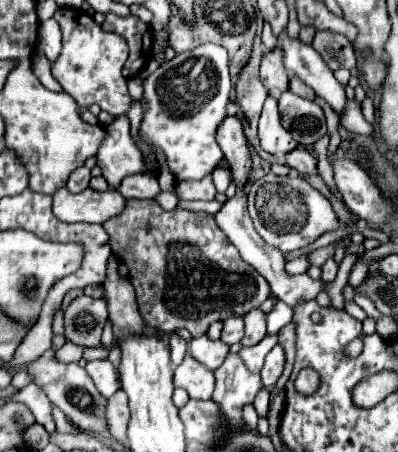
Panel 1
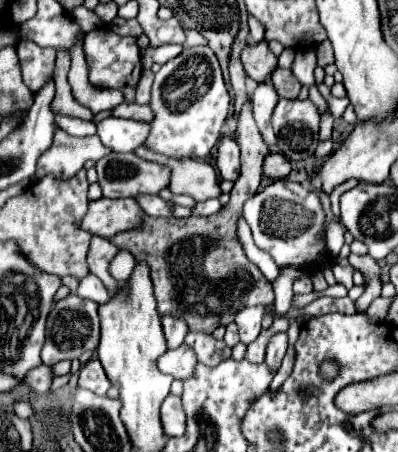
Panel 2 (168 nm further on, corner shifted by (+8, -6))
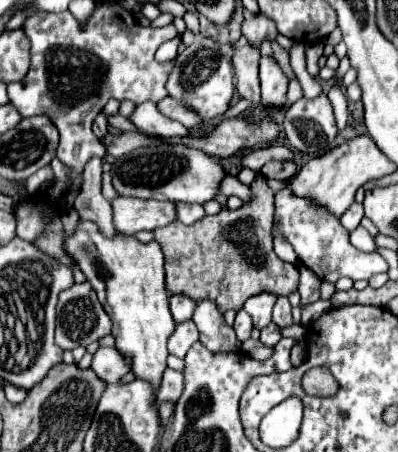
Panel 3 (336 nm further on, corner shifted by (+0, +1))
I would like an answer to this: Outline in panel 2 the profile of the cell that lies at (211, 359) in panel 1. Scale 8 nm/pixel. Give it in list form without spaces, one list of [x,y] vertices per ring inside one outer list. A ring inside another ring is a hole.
[[[188,332],[186,344],[196,352],[196,358],[204,366],[218,366],[222,360],[230,358],[230,348],[224,344],[224,340],[214,340],[210,334],[200,332]]]

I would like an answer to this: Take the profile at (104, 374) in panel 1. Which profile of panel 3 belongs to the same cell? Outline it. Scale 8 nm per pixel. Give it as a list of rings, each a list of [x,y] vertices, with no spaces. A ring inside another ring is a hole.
[[[100,347],[94,353],[92,369],[96,371],[96,375],[102,381],[118,383],[130,371],[130,361],[120,351],[116,351],[114,347]]]

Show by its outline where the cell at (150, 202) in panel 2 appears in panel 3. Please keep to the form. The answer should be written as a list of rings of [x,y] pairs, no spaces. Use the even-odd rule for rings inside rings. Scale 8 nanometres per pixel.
[[[184,203],[184,205],[176,205],[178,209],[178,219],[184,223],[184,225],[194,225],[198,223],[200,219],[204,219],[206,211],[202,205],[190,205],[190,203]]]

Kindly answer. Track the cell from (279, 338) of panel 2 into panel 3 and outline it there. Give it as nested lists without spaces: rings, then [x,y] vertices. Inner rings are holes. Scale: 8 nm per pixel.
[[[278,297],[276,305],[274,305],[274,315],[272,321],[280,327],[290,327],[292,325],[292,307],[288,303],[288,297]]]

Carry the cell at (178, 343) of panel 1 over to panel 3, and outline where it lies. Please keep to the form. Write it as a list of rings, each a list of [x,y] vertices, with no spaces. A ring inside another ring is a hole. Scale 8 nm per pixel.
[[[170,295],[170,311],[176,323],[192,319],[192,309],[196,309],[196,303],[188,295]]]

